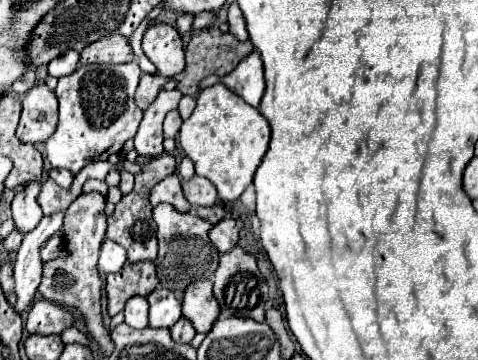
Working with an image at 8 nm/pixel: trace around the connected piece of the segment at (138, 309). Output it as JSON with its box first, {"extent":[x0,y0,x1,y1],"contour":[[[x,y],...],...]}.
{"extent":[124,296,148,328],"contour":[[[134,296],[126,302],[124,308],[126,314],[126,322],[132,328],[146,328],[148,326],[148,302],[144,296]]]}

